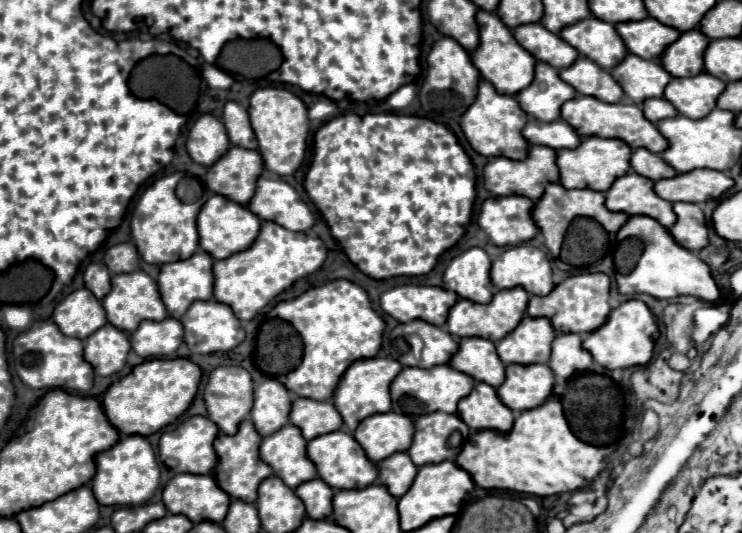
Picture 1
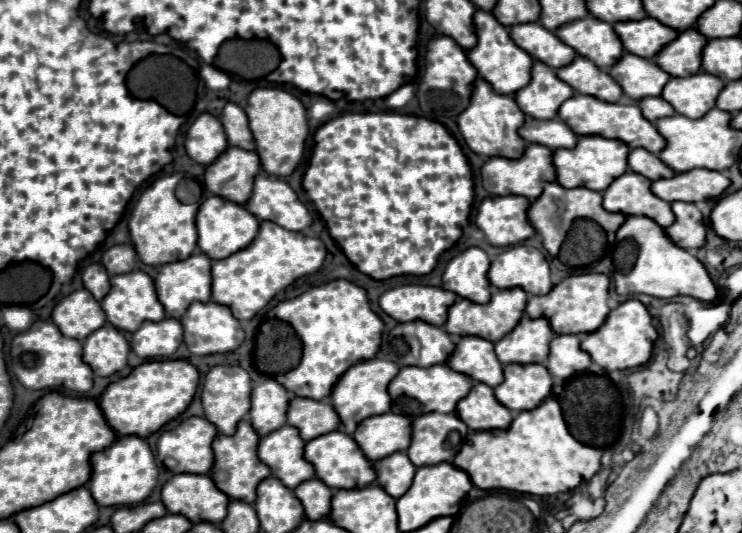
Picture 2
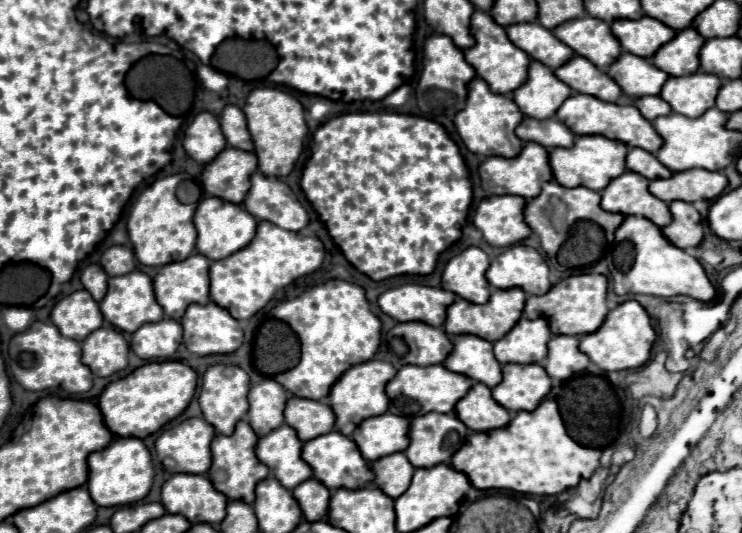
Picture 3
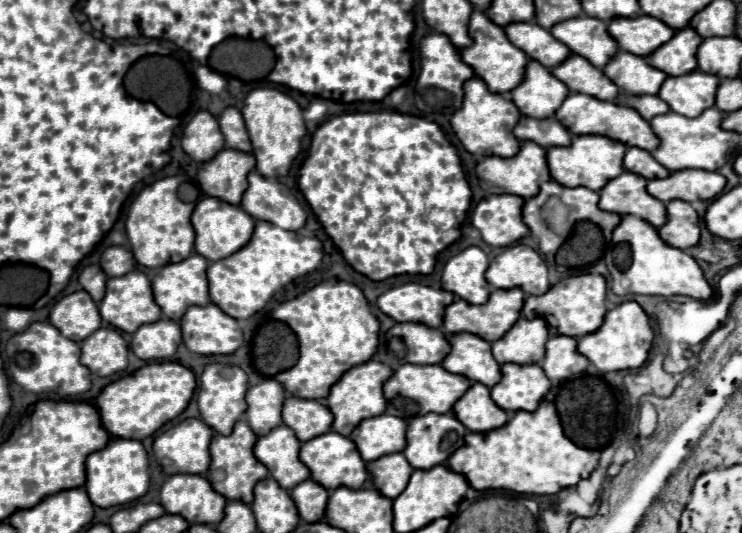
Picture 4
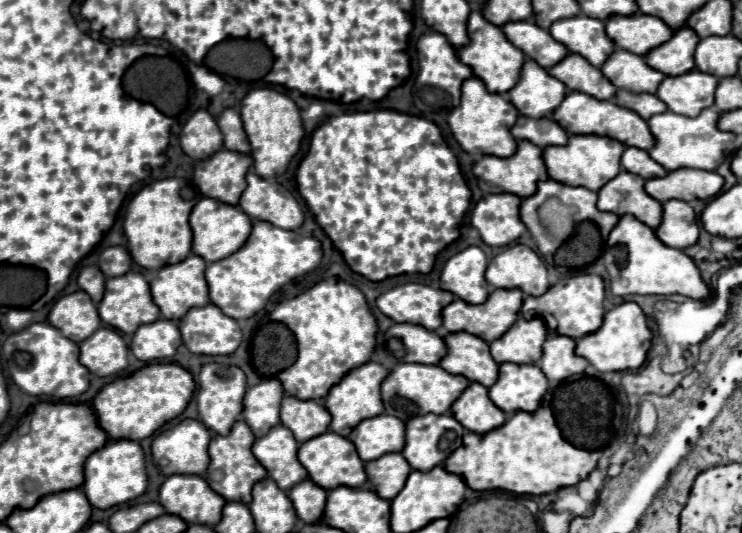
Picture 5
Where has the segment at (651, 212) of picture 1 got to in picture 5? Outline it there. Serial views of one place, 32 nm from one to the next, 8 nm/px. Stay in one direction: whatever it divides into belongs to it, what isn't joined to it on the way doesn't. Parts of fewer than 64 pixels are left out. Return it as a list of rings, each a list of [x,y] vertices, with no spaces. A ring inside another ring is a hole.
[[[620,172],[598,192],[598,208],[614,212],[618,216],[632,214],[650,228],[658,228],[662,222],[662,202],[654,200],[644,190],[644,178],[632,172]]]

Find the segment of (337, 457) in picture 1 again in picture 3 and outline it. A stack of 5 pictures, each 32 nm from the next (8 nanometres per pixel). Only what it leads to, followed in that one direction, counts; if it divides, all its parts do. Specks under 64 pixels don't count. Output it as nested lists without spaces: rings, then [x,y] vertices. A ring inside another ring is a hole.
[[[328,432],[314,440],[308,440],[302,450],[302,458],[312,466],[314,478],[318,478],[326,488],[338,490],[338,488],[362,488],[368,482],[372,482],[372,468],[362,458],[362,452],[356,448],[356,442],[342,432]]]

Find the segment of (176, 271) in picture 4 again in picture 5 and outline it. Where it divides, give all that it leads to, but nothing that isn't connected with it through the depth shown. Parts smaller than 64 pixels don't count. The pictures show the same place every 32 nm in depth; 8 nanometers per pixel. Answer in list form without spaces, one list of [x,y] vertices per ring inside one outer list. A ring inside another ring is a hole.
[[[190,254],[186,260],[158,270],[156,278],[150,282],[150,290],[152,290],[154,302],[160,308],[164,318],[178,322],[190,308],[208,304],[208,284],[204,278],[204,270],[206,270],[206,260],[196,254]]]

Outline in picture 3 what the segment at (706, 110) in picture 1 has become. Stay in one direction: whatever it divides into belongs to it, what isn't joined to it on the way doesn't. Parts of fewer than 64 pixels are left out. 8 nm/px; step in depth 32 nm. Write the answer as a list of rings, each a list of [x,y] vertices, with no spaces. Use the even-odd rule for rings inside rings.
[[[698,70],[690,76],[668,78],[660,96],[672,106],[674,112],[688,118],[698,118],[714,106],[720,88],[722,80],[718,76]]]

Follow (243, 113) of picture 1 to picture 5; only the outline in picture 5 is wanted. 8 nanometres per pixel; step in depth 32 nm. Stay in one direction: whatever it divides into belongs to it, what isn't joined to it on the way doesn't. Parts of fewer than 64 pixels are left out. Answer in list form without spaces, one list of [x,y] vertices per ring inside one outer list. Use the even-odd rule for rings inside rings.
[[[226,108],[218,116],[218,126],[224,134],[224,148],[242,152],[242,154],[250,152],[250,144],[248,144],[246,132],[244,132],[244,126],[242,126],[242,118],[234,108]]]

